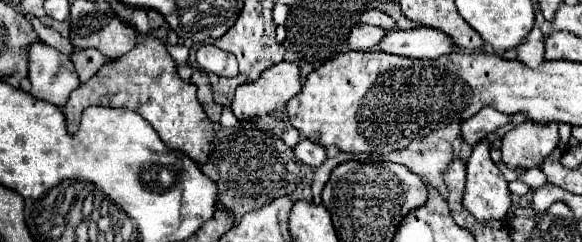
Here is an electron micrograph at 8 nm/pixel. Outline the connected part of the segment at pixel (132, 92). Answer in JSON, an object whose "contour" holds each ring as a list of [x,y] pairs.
{"contour":[[[147,36],[129,54],[117,58],[111,64],[105,64],[99,74],[95,74],[89,82],[81,84],[77,90],[71,92],[63,108],[69,134],[77,132],[81,114],[87,106],[135,108],[137,114],[141,114],[155,128],[159,138],[169,148],[187,154],[199,166],[207,162],[215,130],[197,100],[197,86],[187,84],[179,78],[173,58],[165,50],[165,46],[153,36]]]}

